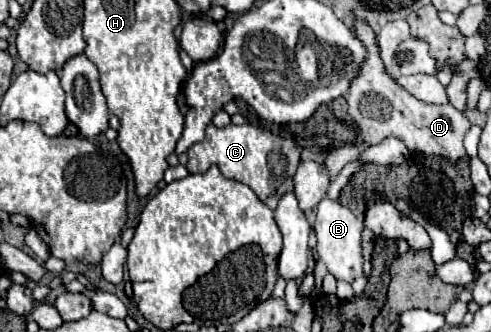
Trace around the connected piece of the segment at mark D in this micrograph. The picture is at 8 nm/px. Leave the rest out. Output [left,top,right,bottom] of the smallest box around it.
[325,24,471,180]

